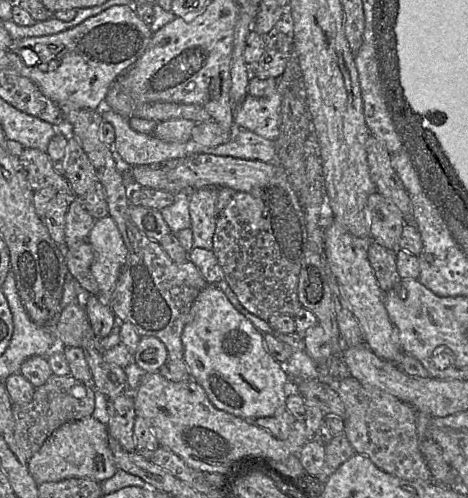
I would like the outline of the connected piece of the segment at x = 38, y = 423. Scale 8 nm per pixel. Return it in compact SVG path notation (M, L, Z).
M52 374L42 386L35 389L29 403L12 403L14 436L26 458L30 459L46 439L63 424L91 416L95 408L95 391L92 384L84 384L71 374Z

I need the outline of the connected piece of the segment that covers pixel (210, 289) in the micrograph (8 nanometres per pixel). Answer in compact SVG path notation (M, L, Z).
M208 284L196 297L191 308L191 320L184 326L181 341L191 378L203 387L210 402L219 410L246 420L255 420L286 409L289 393L298 393L297 386L293 385L283 365L268 352L263 333L235 309L224 292L213 284Z

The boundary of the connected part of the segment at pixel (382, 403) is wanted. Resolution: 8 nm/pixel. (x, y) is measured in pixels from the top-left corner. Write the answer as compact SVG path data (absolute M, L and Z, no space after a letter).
M350 375L341 380L337 386L330 386L335 388L336 392L338 393L338 396L340 397L341 401L344 403L345 406L345 418L344 418L344 424L345 424L345 430L344 434L346 435L347 439L349 440L351 446L355 450L355 454L361 454L367 456L379 469L382 471L389 473L391 475L394 475L398 478L409 480L409 481L425 481L430 482L432 481L432 475L431 472L426 464L426 461L421 453L420 450L420 439L417 434L416 430L416 414L417 412L408 404L401 402L396 397L379 390L378 388L370 387L370 386L363 386L358 380L351 377Z

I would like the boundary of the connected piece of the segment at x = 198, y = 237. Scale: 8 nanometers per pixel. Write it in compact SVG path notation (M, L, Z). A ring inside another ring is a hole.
M202 187L191 192L189 215L193 234L193 247L212 251L213 236L218 214L216 201L218 187Z

